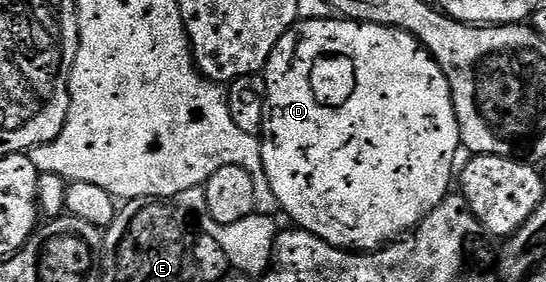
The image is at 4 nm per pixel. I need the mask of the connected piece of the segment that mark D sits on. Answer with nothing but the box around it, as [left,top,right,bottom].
[259,18,460,252]

